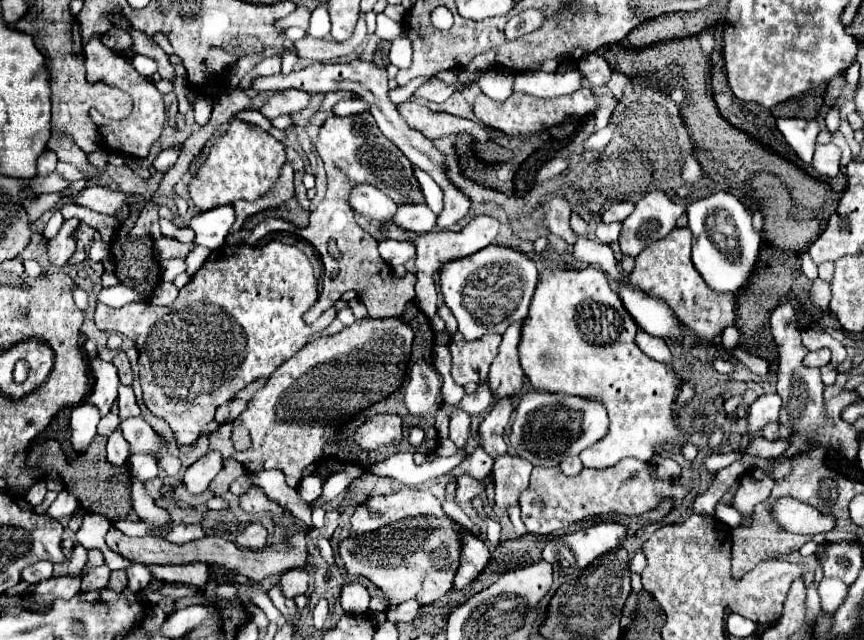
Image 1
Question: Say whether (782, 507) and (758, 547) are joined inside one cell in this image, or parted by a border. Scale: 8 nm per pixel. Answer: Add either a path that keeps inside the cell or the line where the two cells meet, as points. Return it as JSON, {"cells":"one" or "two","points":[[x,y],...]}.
{"cells":"two","points":[[769,502],[772,519],[775,522],[777,522],[777,524],[779,524],[781,528],[784,528],[789,532],[802,535],[815,535],[829,532]]}

